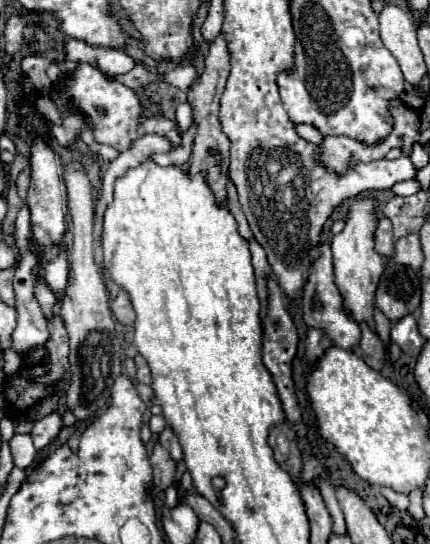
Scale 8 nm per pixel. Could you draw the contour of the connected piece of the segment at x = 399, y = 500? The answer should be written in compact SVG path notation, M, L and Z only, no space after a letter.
M387 487L381 489L381 495L383 495L393 507L397 507L399 511L405 511L405 513L407 513L407 507L409 507L409 497L407 497L407 495L397 493L397 491L393 491L393 489L387 489Z

